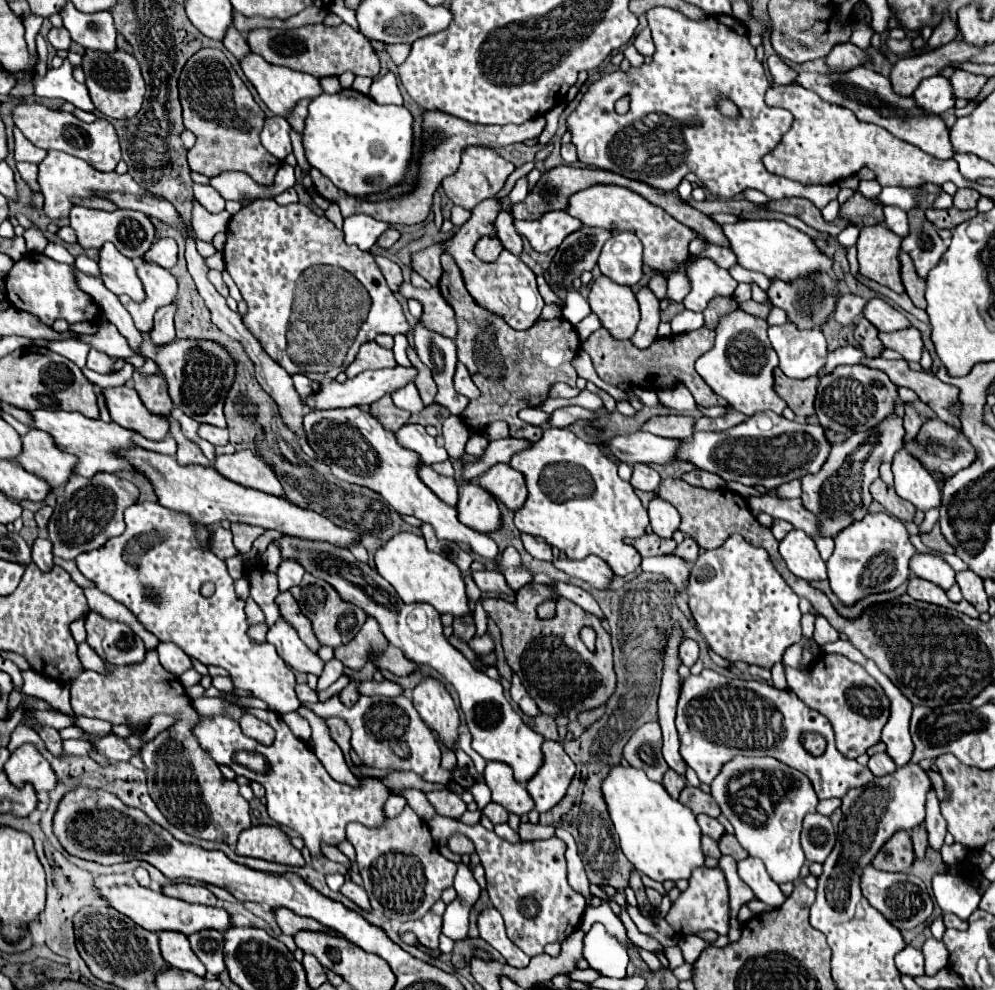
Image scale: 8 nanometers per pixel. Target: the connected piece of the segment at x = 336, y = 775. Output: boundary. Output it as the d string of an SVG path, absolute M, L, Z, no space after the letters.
M301 707L297 713L309 721L309 725L313 729L314 753L319 761L325 763L327 773L335 781L345 781L345 785L353 785L353 781L357 781L357 777L347 767L343 751L329 737L329 731L327 731L327 725L325 725L323 718L313 715L311 709L305 709L305 707Z

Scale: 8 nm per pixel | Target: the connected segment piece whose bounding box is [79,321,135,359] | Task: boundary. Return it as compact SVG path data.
M103 321L99 325L99 331L95 335L79 335L79 337L85 343L89 343L91 347L101 349L101 351L105 351L111 357L123 357L125 359L125 357L135 355L129 349L129 345L125 343L125 337L121 337L121 333L117 331L117 327L113 323L109 323L109 321Z

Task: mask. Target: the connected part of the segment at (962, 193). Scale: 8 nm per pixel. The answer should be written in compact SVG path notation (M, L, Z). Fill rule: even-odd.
M957 189L955 197L953 197L953 205L957 209L975 209L977 201L979 201L979 193L973 189Z

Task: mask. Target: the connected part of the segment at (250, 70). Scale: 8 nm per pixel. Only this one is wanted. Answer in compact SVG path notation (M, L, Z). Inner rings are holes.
M249 53L247 57L243 57L239 61L245 77L253 83L253 87L257 89L261 101L275 113L275 115L281 115L281 117L287 117L291 113L291 109L295 107L295 103L303 97L317 97L321 95L321 85L319 85L319 79L309 75L309 73L301 73L301 71L293 71L289 67L275 67L275 65L269 65L263 57L255 55L255 53Z

